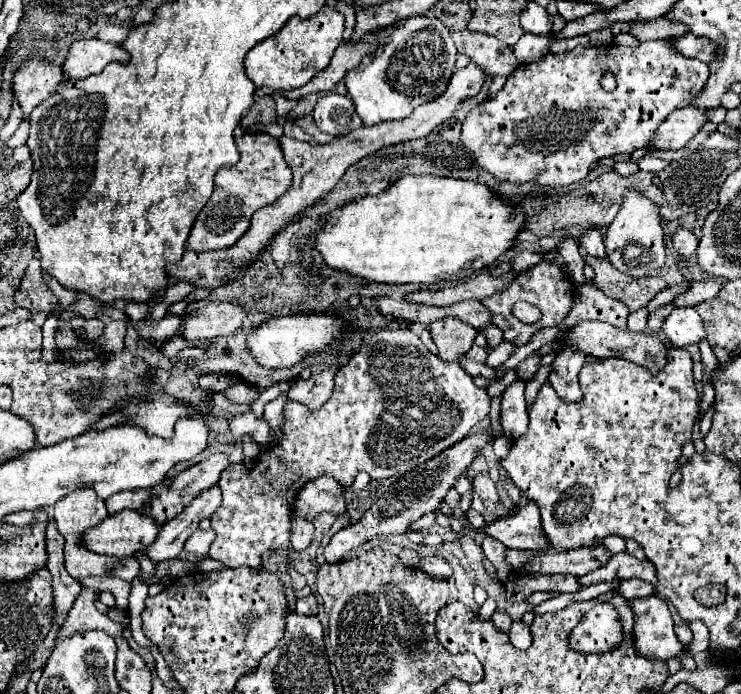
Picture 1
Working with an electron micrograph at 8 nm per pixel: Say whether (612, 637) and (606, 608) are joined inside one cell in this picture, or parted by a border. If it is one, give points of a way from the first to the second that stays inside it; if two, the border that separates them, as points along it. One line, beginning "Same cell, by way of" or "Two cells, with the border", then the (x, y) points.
Same cell, by way of (606, 623)

